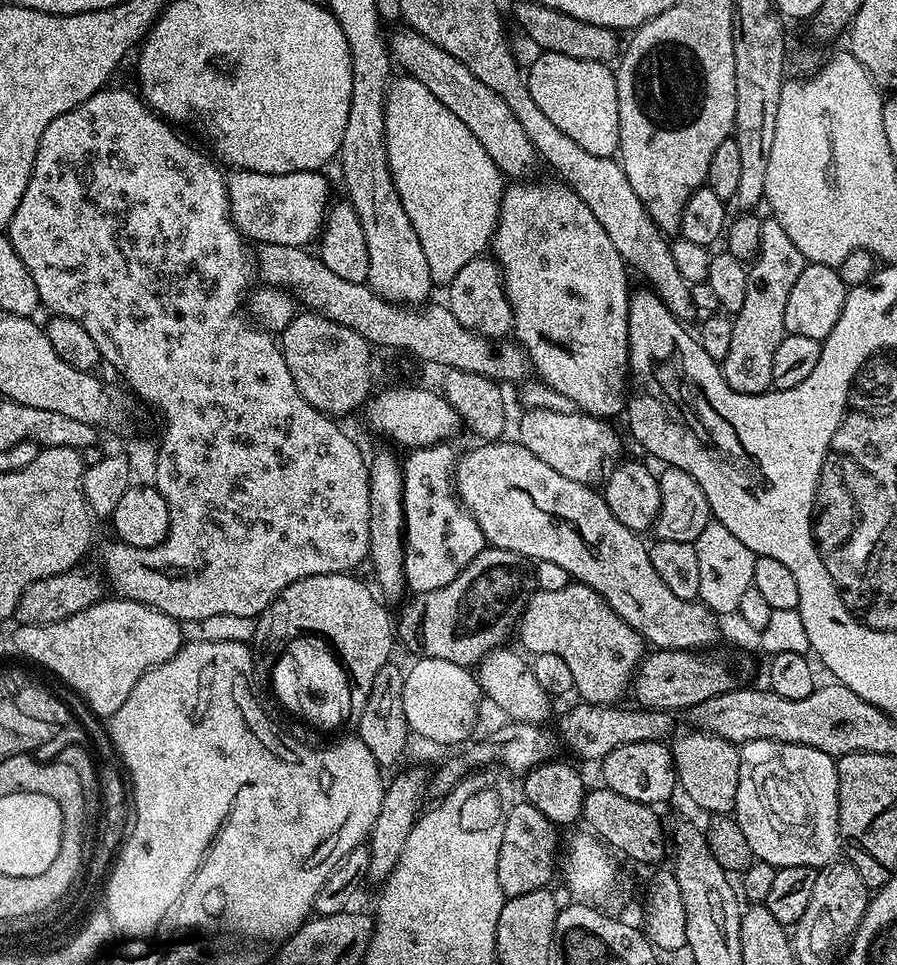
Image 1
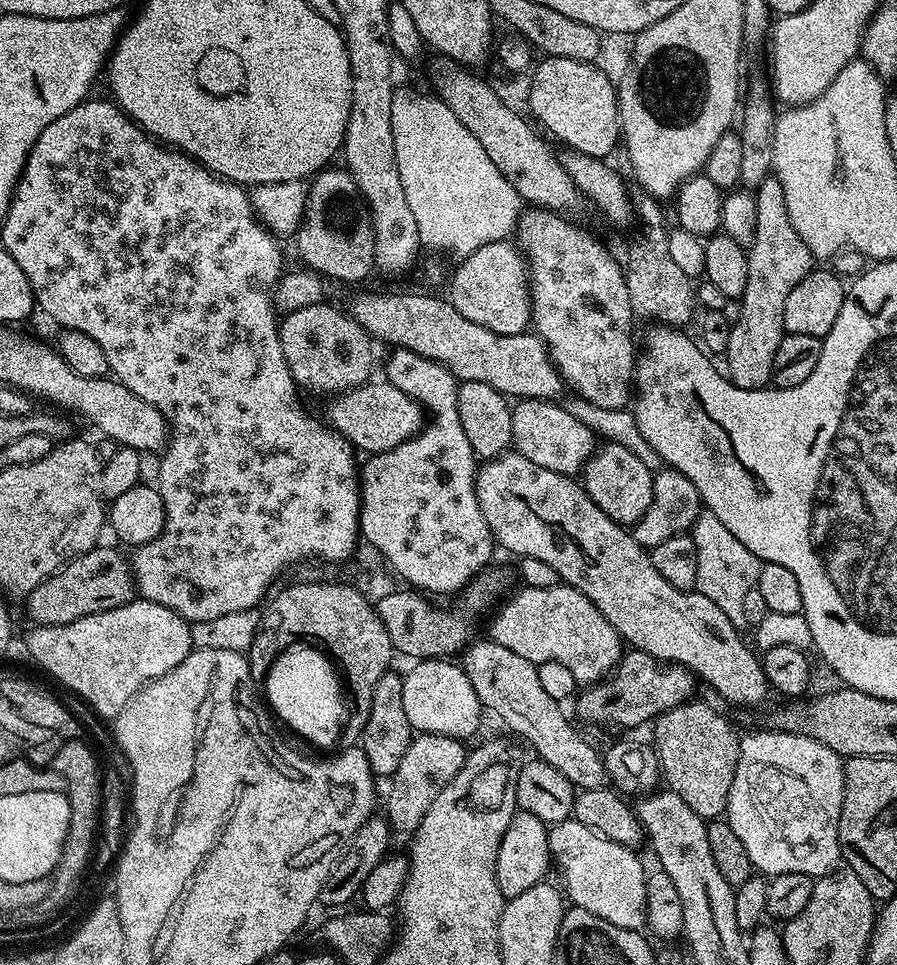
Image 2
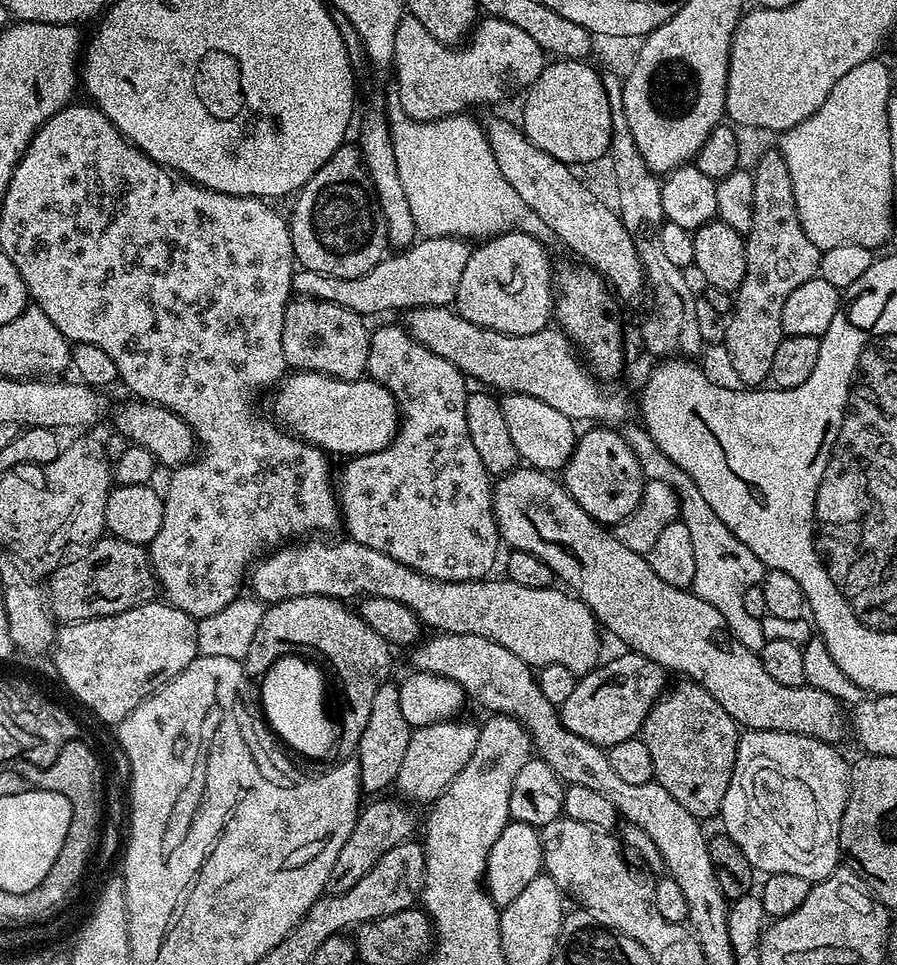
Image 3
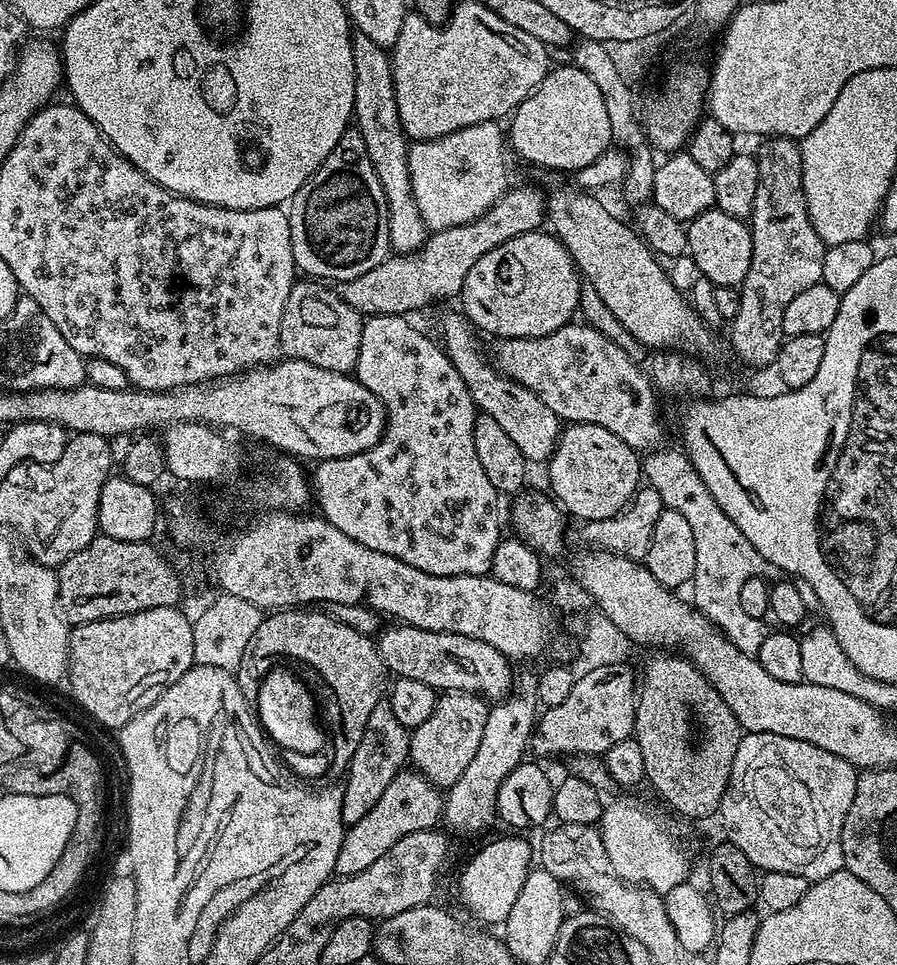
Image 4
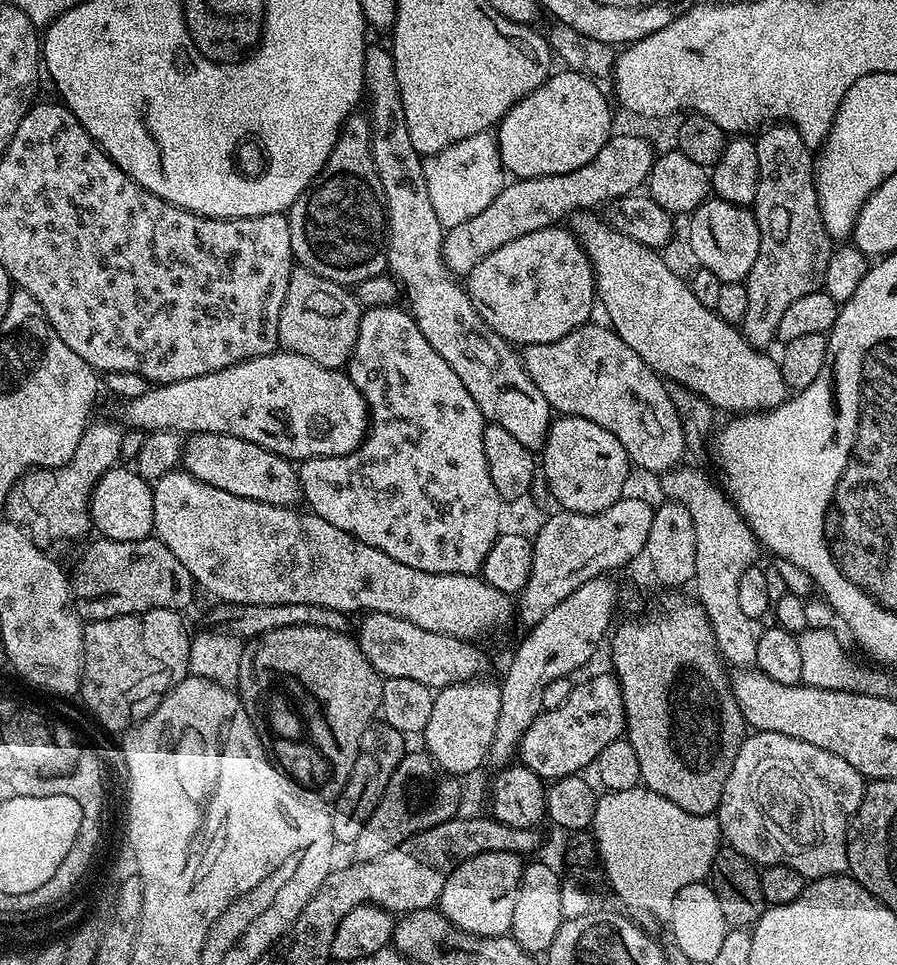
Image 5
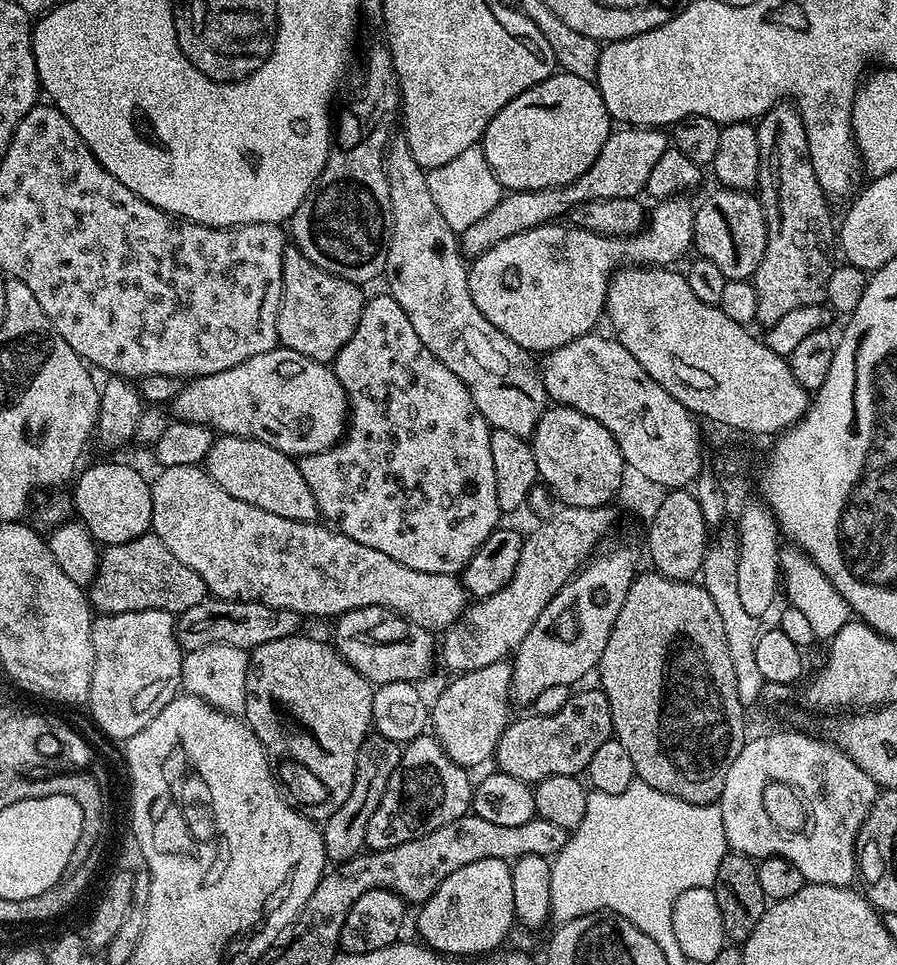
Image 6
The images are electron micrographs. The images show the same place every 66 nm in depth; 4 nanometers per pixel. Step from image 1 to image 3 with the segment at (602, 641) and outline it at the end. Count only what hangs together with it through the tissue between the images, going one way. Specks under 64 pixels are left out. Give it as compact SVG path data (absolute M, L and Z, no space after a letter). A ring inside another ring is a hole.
M300 538L269 551L263 558L257 559L250 569L251 595L265 605L277 604L286 598L302 598L303 596L329 596L345 602L351 601L351 596L360 598L365 594L392 598L394 602L409 608L425 629L432 628L428 630L453 636L458 634L485 636L490 638L490 642L498 642L506 646L510 654L518 654L522 662L533 666L561 664L575 674L583 674L591 672L601 659L599 640L599 636L602 636L601 625L595 614L575 594L569 594L556 586L530 590L530 586L518 586L518 582L507 578L467 580L466 582L435 580L414 571L410 566L402 566L402 562L360 543L359 540L343 539L337 544L327 544L324 541L327 539L324 538Z

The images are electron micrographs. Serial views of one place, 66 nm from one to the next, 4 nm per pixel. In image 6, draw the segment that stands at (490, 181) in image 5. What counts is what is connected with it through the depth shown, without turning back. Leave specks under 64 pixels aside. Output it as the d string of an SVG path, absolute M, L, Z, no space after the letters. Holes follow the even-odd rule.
M477 146L470 150L462 150L458 158L446 162L446 166L438 166L428 172L428 189L438 205L442 218L446 218L446 226L457 234L462 234L478 218L486 218L494 206L498 206L502 189L494 170L490 170L490 162L486 162L483 147Z

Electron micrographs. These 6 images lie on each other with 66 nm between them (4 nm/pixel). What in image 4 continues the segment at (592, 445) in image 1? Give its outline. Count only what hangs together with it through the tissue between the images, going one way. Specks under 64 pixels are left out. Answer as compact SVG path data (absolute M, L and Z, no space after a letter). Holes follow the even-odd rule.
M448 312L441 318L439 339L444 353L450 358L450 362L454 362L454 370L462 374L462 382L466 382L472 401L483 415L494 418L494 422L502 426L503 432L514 441L514 446L522 450L525 460L548 462L559 441L562 422L554 414L554 410L550 410L550 406L546 406L546 402L538 398L538 394L526 390L526 386L514 382L509 376L503 376L500 369L491 363L484 364L480 344L476 341L477 333L468 323L467 316L456 312Z

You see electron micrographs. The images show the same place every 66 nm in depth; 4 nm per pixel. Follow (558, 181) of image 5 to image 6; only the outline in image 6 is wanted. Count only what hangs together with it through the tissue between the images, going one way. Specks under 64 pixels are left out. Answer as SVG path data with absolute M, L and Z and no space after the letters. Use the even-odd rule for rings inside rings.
M617 127L606 138L602 150L598 150L594 166L590 166L590 170L586 170L586 174L579 176L574 183L565 184L562 188L542 188L501 195L498 206L494 206L486 218L478 218L474 226L462 233L463 255L475 258L486 254L486 250L494 250L498 242L506 242L506 238L514 238L514 234L522 234L531 228L567 217L568 211L582 202L639 197L639 192L643 193L648 187L650 173L658 158L666 154L669 146L669 133L659 128Z

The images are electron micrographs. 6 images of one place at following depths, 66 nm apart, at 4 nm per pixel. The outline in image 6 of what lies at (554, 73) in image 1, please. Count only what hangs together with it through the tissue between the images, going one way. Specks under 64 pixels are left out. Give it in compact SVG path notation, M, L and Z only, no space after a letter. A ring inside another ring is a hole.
M560 70L506 102L486 126L482 147L501 189L562 188L594 166L598 150L613 130L614 121L595 83Z

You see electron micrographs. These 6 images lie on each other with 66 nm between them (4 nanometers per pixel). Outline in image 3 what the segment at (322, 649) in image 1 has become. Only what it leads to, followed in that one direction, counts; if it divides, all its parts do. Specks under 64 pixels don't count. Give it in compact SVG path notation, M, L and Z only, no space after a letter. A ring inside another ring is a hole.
M290 646L285 652L277 652L277 660L269 663L261 680L264 680L260 684L262 715L268 727L289 749L292 747L312 760L327 762L352 754L345 748L349 699L337 671L325 654L312 648Z

